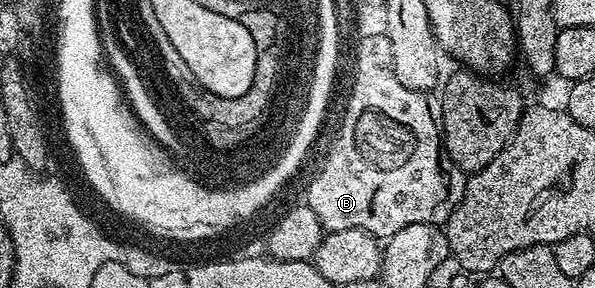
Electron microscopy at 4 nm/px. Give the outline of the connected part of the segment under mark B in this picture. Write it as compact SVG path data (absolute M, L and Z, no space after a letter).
M383 32L364 35L359 44L359 53L360 62L358 62L357 67L356 91L353 93L352 105L349 106L349 114L345 120L344 131L341 133L340 141L337 142L335 149L333 149L332 157L329 157L328 166L325 166L325 172L314 183L312 201L308 206L311 208L311 212L315 212L315 216L319 216L319 224L322 231L359 228L360 230L366 230L366 232L372 234L378 240L389 239L392 234L399 232L399 228L407 228L407 224L441 226L451 216L451 212L455 207L461 203L467 174L459 169L449 157L446 157L443 108L441 107L440 97L428 90L412 90L411 88L403 88L403 84L399 84L399 76L395 76L395 64L391 60L391 40L387 40L387 36Z

